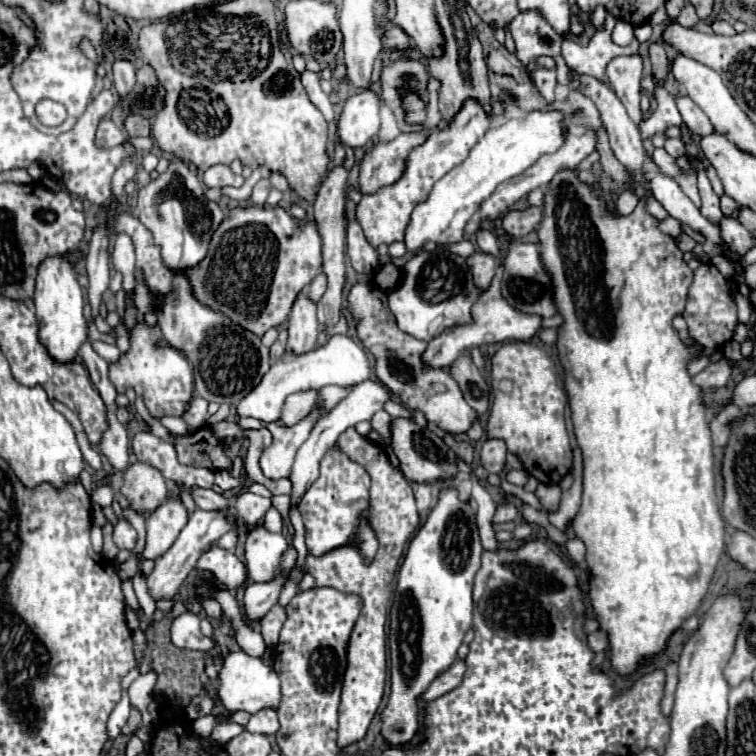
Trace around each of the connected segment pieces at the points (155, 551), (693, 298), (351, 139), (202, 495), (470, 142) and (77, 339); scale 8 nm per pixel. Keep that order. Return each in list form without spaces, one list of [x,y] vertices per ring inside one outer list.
[[[180,498],[166,500],[154,514],[146,520],[146,548],[144,558],[162,556],[178,538],[180,530],[188,522],[188,512]]]
[[[702,264],[694,272],[694,282],[688,292],[688,302],[684,310],[684,320],[688,324],[690,336],[704,346],[706,352],[714,352],[718,346],[724,346],[726,340],[732,340],[734,328],[738,324],[736,318],[736,304],[730,294],[730,284],[728,280],[718,272],[716,266],[712,264]]]
[[[362,90],[344,102],[338,120],[338,138],[350,148],[364,146],[380,130],[380,94]]]
[[[194,488],[194,490],[192,490],[192,498],[194,498],[194,502],[196,502],[196,506],[198,506],[200,510],[224,512],[224,510],[230,508],[230,502],[228,502],[222,494],[218,494],[218,492],[214,492],[214,490]]]
[[[468,98],[462,104],[462,110],[454,116],[452,124],[448,124],[442,130],[442,150],[426,150],[428,142],[414,148],[410,152],[406,172],[398,182],[394,182],[392,186],[384,186],[376,194],[362,196],[362,200],[356,208],[356,220],[362,226],[366,240],[374,248],[378,248],[380,244],[392,244],[396,240],[404,240],[404,230],[410,222],[410,214],[412,214],[414,206],[418,206],[420,202],[424,202],[428,198],[436,180],[440,180],[446,172],[450,172],[454,166],[462,164],[468,158],[468,152],[484,136],[484,132],[492,124],[492,120],[494,120],[494,112],[486,112],[478,100]]]
[[[62,256],[46,258],[46,262],[40,266],[36,278],[34,304],[36,304],[36,320],[38,320],[38,338],[46,346],[48,356],[62,364],[72,362],[78,354],[78,348],[86,342],[88,334],[86,334],[86,318],[82,314],[84,296],[76,280],[76,270]]]

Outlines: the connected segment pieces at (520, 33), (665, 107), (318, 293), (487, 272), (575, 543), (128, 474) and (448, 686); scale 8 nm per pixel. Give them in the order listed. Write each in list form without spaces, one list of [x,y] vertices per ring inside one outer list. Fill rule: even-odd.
[[[522,10],[512,22],[510,30],[516,42],[516,54],[528,64],[528,60],[538,56],[550,56],[556,62],[556,72],[560,74],[560,84],[568,84],[568,88],[578,88],[578,80],[568,78],[568,66],[560,54],[562,36],[544,20],[538,10]]]
[[[654,78],[654,94],[658,94],[658,110],[650,118],[640,122],[639,129],[643,140],[653,137],[654,134],[662,134],[668,126],[682,124],[682,116],[676,106],[674,94],[668,92],[658,78]]]
[[[320,272],[312,282],[310,282],[310,286],[306,288],[306,292],[308,292],[308,296],[310,296],[310,300],[314,300],[314,302],[318,302],[320,298],[322,298],[322,294],[324,294],[324,290],[326,290],[326,284],[328,284],[328,280],[326,280],[326,274],[324,272]]]
[[[474,252],[468,258],[468,266],[470,266],[470,272],[474,276],[474,284],[480,290],[486,290],[490,286],[490,280],[494,278],[494,272],[496,272],[494,256],[490,256],[486,252]]]
[[[568,540],[568,542],[566,542],[566,548],[568,548],[570,558],[572,558],[576,564],[582,564],[582,562],[584,562],[584,544],[582,544],[580,540]]]
[[[134,462],[120,474],[120,478],[120,492],[138,514],[150,514],[166,500],[164,476],[150,464]]]
[[[456,660],[450,670],[446,670],[444,674],[440,674],[440,676],[430,684],[430,688],[422,694],[422,700],[428,700],[428,702],[430,702],[430,700],[436,700],[436,698],[440,698],[442,694],[454,690],[454,688],[462,682],[464,672],[466,672],[466,662],[464,662],[464,660]]]

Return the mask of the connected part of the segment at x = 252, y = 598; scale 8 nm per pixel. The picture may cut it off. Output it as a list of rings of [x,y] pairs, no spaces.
[[[288,544],[288,550],[282,554],[280,566],[270,582],[250,582],[246,592],[244,592],[244,614],[246,620],[260,620],[264,618],[270,608],[278,602],[278,596],[284,588],[284,584],[290,580],[290,572],[296,568],[296,558],[298,552]]]

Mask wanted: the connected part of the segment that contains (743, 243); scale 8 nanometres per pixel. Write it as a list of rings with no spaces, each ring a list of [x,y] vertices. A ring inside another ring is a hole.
[[[722,218],[720,232],[724,246],[738,256],[744,256],[754,246],[752,234],[736,218]]]

